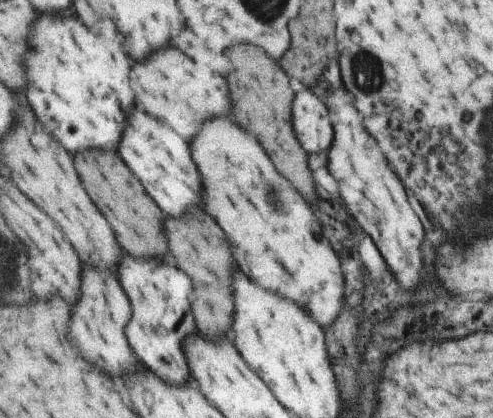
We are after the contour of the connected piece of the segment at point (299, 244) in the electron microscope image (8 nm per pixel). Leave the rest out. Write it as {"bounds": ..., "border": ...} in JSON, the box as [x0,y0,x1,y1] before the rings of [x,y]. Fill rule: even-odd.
{"bounds":[192,117,344,327],"border":[[[216,117],[212,121],[204,121],[200,137],[192,141],[192,157],[196,157],[196,165],[200,165],[200,173],[204,173],[204,207],[228,233],[232,249],[236,249],[236,261],[238,253],[246,253],[242,261],[246,275],[266,289],[278,291],[280,295],[304,305],[324,327],[334,323],[344,305],[344,273],[340,259],[324,235],[312,203],[308,203],[292,181],[279,172],[274,158],[264,151],[260,141],[254,135],[248,135],[248,131],[236,121]]]}

